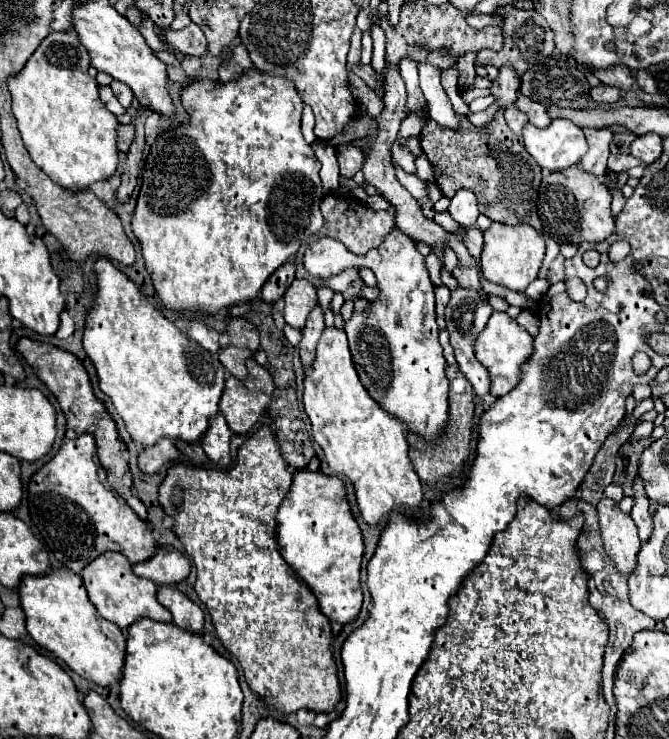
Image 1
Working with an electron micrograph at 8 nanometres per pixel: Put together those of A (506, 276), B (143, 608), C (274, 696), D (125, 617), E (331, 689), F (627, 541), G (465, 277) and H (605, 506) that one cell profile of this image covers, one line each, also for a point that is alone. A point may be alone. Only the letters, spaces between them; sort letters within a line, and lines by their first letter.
A
B D
C E
F H
G

